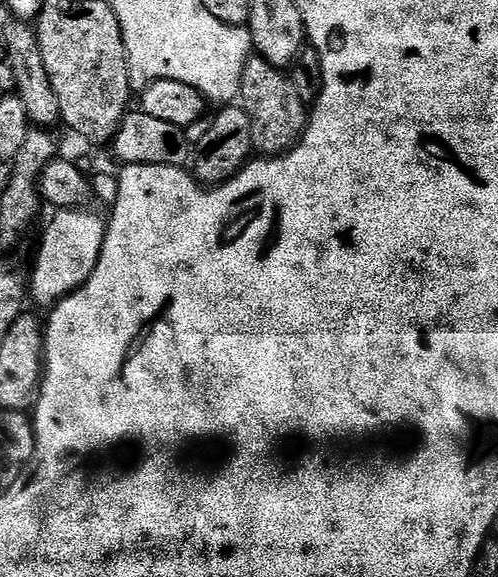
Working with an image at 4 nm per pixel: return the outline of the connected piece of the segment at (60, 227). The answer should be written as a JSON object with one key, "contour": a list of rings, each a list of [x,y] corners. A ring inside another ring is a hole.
{"contour":[[[60,210],[49,222],[40,240],[40,253],[36,256],[32,280],[30,276],[31,303],[41,304],[45,310],[51,309],[80,289],[94,274],[102,254],[106,220],[98,213],[88,211]]]}

